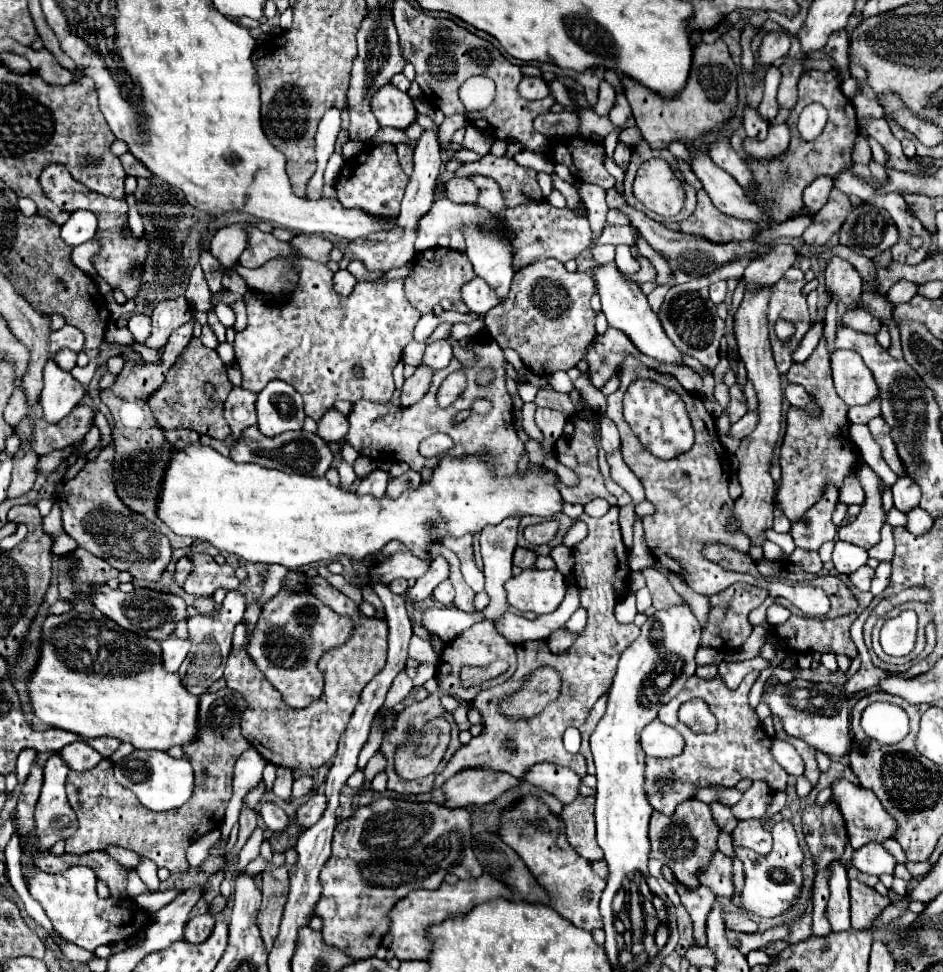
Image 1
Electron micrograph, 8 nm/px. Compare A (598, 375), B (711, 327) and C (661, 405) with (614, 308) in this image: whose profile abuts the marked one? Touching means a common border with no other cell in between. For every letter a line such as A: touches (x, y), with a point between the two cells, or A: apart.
A: touches (635, 345)
B: touches (667, 335)
C: apart

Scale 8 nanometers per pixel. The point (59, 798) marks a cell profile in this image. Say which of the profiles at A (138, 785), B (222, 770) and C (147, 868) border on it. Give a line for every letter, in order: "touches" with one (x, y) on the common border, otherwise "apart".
A: apart
B: touches (70, 807)
C: apart

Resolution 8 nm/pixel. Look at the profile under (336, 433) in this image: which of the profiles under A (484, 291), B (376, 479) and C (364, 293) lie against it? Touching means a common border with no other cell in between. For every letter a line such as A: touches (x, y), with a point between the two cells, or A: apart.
A: apart
B: apart
C: touches (324, 412)

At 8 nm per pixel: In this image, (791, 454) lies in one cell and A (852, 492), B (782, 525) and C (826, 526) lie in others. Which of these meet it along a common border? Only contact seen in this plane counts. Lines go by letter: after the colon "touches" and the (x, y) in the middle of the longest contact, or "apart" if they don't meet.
A: touches (848, 474)
B: touches (782, 512)
C: touches (818, 500)

